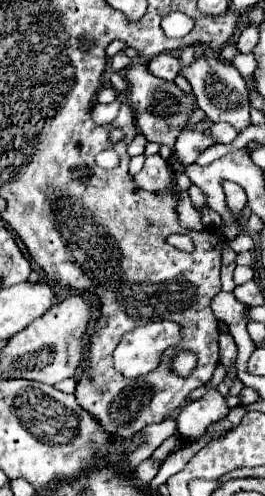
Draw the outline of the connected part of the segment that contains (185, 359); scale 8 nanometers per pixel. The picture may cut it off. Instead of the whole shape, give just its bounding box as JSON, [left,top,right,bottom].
[170,351,197,377]

